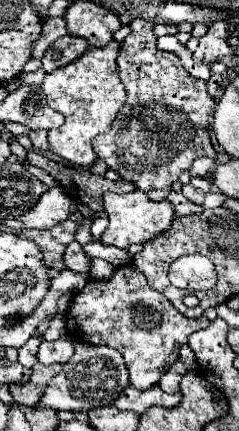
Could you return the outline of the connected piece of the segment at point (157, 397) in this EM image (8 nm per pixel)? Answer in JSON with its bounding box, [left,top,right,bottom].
[115,387,181,413]

